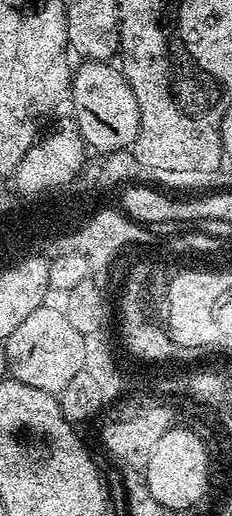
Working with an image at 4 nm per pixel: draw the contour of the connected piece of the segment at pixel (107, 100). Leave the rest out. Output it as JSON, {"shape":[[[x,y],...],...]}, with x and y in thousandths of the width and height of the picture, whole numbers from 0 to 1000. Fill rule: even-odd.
{"shape":[[[362,114],[349,120],[345,128],[323,128],[310,163],[328,167],[323,198],[345,213],[345,234],[384,256],[375,283],[414,287],[409,295],[431,300],[582,283],[603,252],[595,192],[530,140],[466,114]]]}

